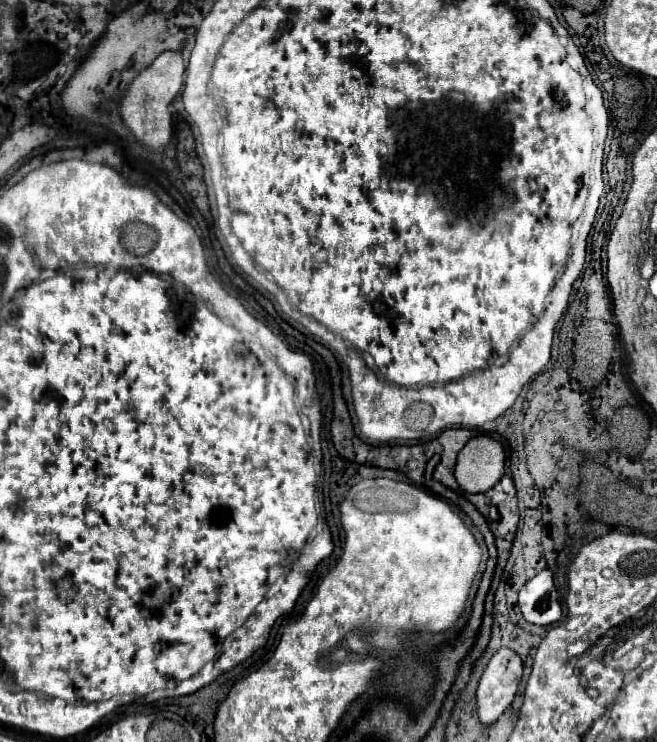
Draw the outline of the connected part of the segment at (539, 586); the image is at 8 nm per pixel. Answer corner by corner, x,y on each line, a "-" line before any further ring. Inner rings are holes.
543,568
537,576
527,580
519,592
519,608
523,618
537,626
547,626
561,618
561,606
551,568

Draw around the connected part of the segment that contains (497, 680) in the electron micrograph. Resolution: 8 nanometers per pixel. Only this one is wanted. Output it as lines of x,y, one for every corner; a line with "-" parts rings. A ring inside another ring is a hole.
499,648
491,656
477,688
477,714
483,726
495,722
513,702
521,674
523,662
515,650

